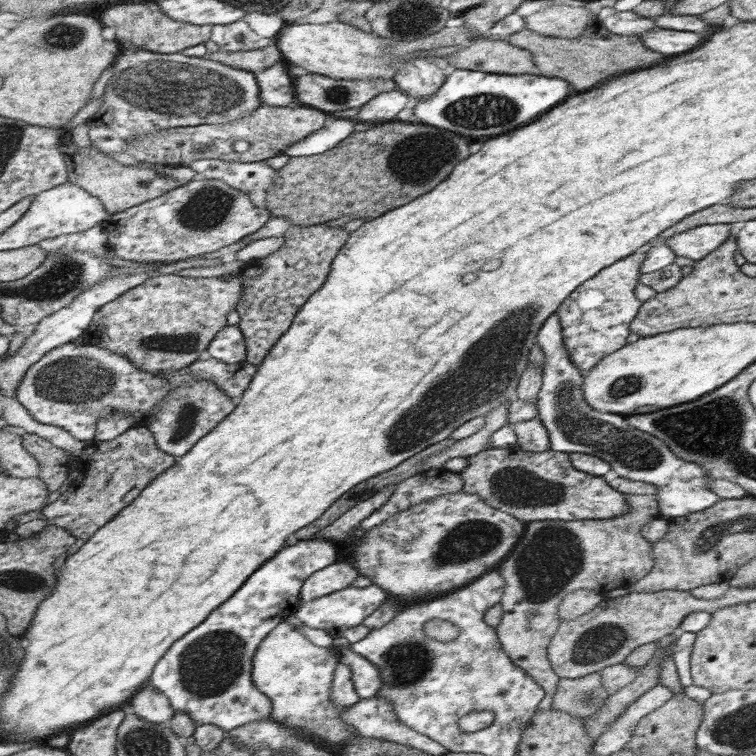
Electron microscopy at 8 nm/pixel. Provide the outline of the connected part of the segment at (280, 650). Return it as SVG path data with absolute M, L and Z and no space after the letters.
M286 621L277 625L254 660L254 684L258 684L266 696L273 702L272 719L288 727L298 727L303 734L318 739L335 750L345 748L350 739L360 735L349 721L342 717L348 708L338 708L333 702L333 680L341 656L333 645L320 647L314 645L304 634Z

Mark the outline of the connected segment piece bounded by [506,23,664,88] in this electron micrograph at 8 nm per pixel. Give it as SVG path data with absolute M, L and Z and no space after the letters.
M599 23L590 28L577 38L554 38L542 36L536 32L524 29L512 34L506 39L509 44L520 49L528 50L536 60L540 74L544 76L562 76L576 88L592 88L610 76L630 72L636 68L648 68L664 60L660 52L652 52L645 48L639 36L618 36L610 33Z

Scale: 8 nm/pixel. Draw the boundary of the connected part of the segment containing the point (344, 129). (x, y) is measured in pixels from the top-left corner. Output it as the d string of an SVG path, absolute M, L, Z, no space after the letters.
M330 117L326 126L306 136L301 142L291 144L284 154L290 157L306 157L322 154L354 132L354 119Z

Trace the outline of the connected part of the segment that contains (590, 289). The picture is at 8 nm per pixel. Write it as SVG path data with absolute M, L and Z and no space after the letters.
M636 250L632 255L619 260L598 272L592 279L585 280L555 314L561 317L564 338L570 357L583 372L589 371L598 361L622 348L630 336L630 323L642 306L635 296L640 263L646 257L646 251Z

